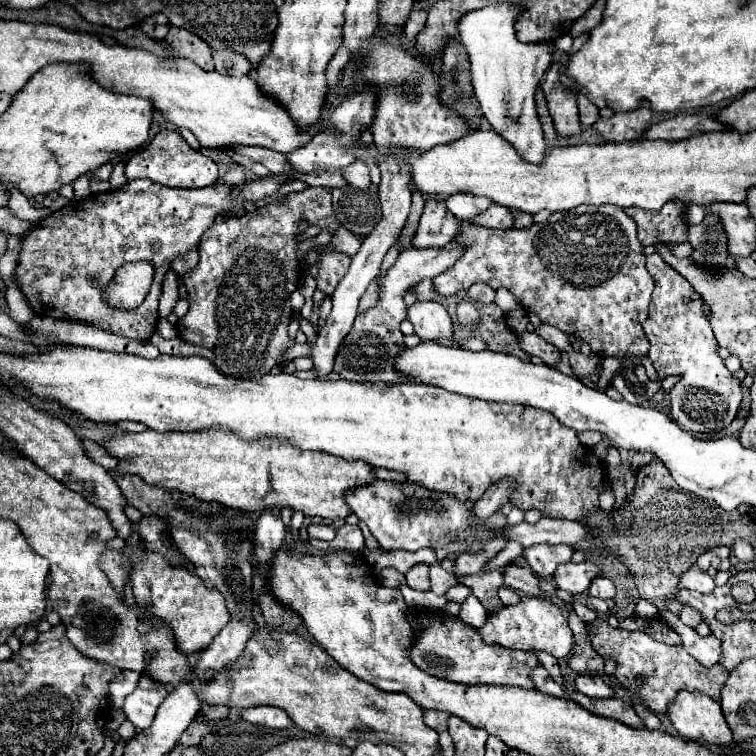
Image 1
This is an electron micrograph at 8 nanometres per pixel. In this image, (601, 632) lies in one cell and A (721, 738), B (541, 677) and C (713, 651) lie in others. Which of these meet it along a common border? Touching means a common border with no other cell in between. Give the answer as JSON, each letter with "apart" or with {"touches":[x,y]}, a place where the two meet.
{"A":{"touches":[691,691]},"B":"apart","C":{"touches":[696,659]}}

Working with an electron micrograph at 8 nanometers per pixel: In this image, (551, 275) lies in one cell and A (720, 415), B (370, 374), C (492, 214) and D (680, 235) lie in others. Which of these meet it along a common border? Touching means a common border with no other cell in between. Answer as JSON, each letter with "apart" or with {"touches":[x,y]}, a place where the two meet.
{"A":{"touches":[648,306]},"B":{"touches":[456,259]},"C":{"touches":[490,228]},"D":{"touches":[635,225]}}

